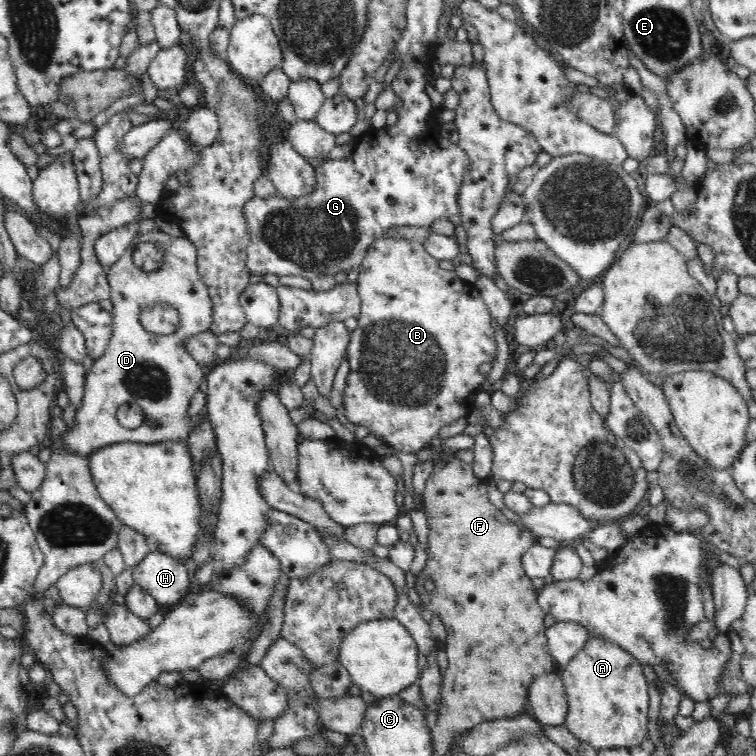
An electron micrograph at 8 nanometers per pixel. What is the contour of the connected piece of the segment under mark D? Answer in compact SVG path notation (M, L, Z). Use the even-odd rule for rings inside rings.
M155 230L147 234L138 234L128 250L120 256L120 260L113 264L106 273L110 286L110 301L114 305L112 310L112 338L102 358L94 360L91 371L87 372L85 391L82 402L75 412L74 425L66 427L57 444L63 446L67 452L87 456L99 448L116 443L144 443L156 444L168 440L187 440L197 421L188 415L190 400L200 391L203 372L197 360L186 350L185 340L193 334L208 331L213 319L213 304L206 285L203 284L197 270L197 250L194 244L185 236L174 238L164 231ZM142 242L159 242L163 248L162 266L156 272L147 273L138 268L133 261L133 252ZM152 302L167 302L180 315L180 326L167 335L156 335L144 329L140 323L140 312L144 306ZM125 402L135 402L143 410L143 422L134 429L127 429L118 423L116 412Z

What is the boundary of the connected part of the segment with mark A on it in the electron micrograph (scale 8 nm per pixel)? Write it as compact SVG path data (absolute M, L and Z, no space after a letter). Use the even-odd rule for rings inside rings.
M591 637L561 672L567 694L566 728L597 751L634 748L651 736L649 683L639 660L606 639Z

